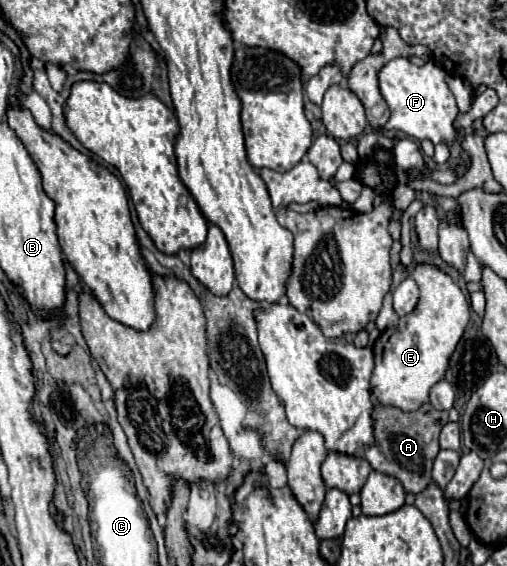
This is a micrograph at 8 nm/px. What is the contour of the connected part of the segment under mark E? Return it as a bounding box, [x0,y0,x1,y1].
[372,266,470,412]

